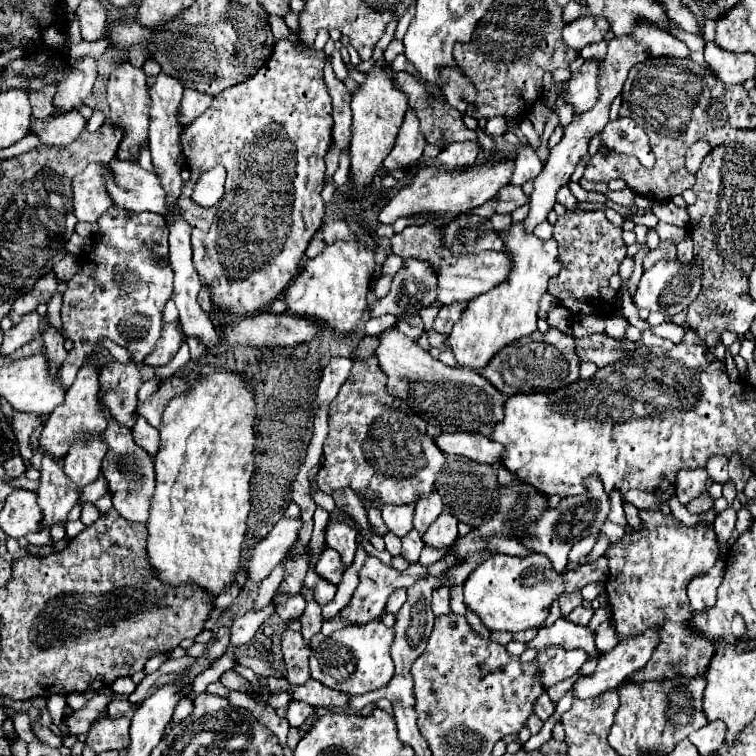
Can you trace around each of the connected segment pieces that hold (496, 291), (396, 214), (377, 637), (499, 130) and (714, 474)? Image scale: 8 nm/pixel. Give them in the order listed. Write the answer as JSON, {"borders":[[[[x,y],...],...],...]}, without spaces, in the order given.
{"borders":[[[[516,222],[508,230],[500,232],[504,240],[504,250],[510,254],[514,262],[514,270],[508,282],[488,290],[486,294],[476,296],[468,302],[460,322],[452,328],[448,342],[460,366],[468,366],[472,370],[484,370],[488,362],[514,340],[528,336],[538,330],[538,310],[540,298],[548,290],[548,282],[552,276],[560,272],[558,262],[558,246],[554,240],[540,240],[534,234],[526,234],[522,224]]],[[[500,162],[500,164],[484,164],[484,166],[472,166],[468,170],[460,172],[444,172],[440,168],[424,166],[416,172],[414,180],[404,186],[378,214],[378,224],[394,224],[398,218],[412,218],[416,214],[432,214],[432,216],[444,216],[444,218],[456,218],[472,208],[482,206],[490,198],[498,194],[502,186],[510,182],[514,170],[514,162]]],[[[370,622],[368,626],[350,626],[348,630],[336,630],[328,636],[316,634],[312,638],[310,654],[310,672],[312,678],[326,684],[328,688],[366,694],[378,688],[384,688],[394,676],[394,662],[390,658],[390,646],[394,640],[394,630],[382,622]]],[[[490,118],[486,124],[486,132],[490,136],[502,136],[506,132],[506,120],[504,118]]],[[[712,456],[706,464],[706,470],[708,470],[708,476],[712,482],[726,484],[730,480],[728,478],[728,460],[724,456]]]]}

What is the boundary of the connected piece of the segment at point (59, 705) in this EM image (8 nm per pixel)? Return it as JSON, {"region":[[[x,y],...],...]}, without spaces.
{"region":[[[55,694],[47,699],[47,708],[50,712],[53,722],[59,727],[64,736],[70,736],[68,729],[61,720],[64,717],[64,709],[66,708],[66,696]]]}

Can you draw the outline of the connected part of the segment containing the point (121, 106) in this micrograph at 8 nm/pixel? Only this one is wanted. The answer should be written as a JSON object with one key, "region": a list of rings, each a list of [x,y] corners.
{"region":[[[122,62],[110,74],[108,82],[108,104],[110,104],[110,118],[122,128],[124,138],[118,146],[116,156],[120,160],[136,162],[140,148],[148,144],[148,126],[150,126],[150,94],[146,84],[146,74],[142,68],[134,68],[130,62]]]}

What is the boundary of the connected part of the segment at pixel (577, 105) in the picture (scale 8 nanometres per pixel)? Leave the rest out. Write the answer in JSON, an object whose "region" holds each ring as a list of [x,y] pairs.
{"region":[[[586,60],[582,70],[574,72],[572,78],[566,82],[566,94],[562,98],[564,102],[572,104],[578,114],[590,110],[600,98],[600,88],[598,88],[602,72],[600,64],[602,64],[600,60]]]}

